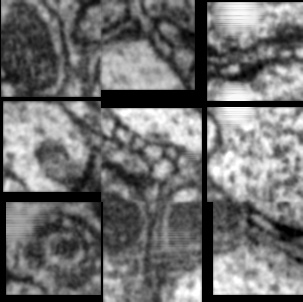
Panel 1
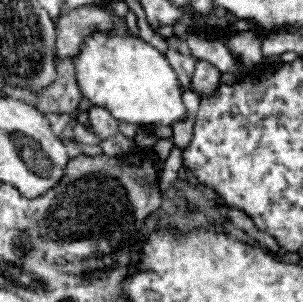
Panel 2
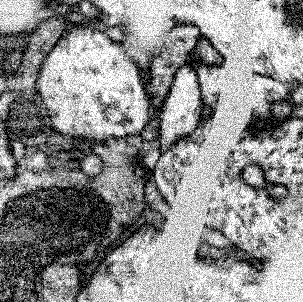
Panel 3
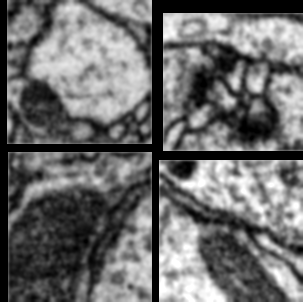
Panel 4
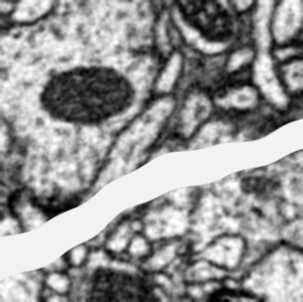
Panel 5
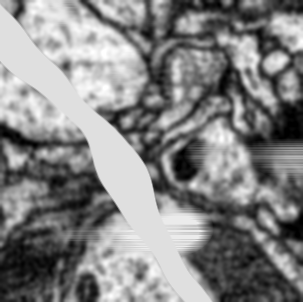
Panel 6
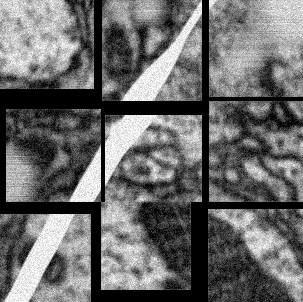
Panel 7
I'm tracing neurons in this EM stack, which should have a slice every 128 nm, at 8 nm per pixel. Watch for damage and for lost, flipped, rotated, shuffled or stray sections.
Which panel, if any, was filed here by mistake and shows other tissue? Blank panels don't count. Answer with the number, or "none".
5

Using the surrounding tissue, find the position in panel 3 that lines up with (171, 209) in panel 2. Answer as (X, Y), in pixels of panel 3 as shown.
(148, 230)

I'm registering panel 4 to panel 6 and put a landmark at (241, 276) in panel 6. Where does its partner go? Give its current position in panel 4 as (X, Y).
(240, 285)

